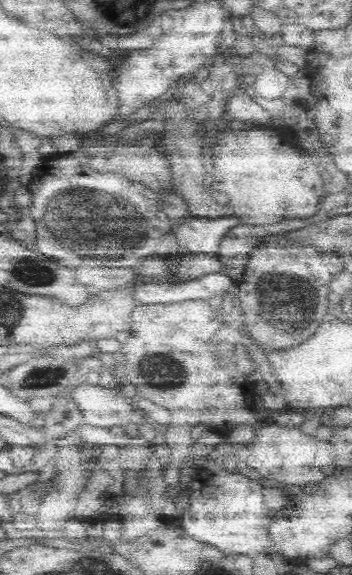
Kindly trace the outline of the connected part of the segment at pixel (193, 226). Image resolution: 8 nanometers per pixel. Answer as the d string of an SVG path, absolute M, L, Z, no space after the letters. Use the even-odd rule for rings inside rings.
M236 214L215 219L190 216L170 223L169 232L174 234L181 254L215 254L222 238L240 225L240 217Z

